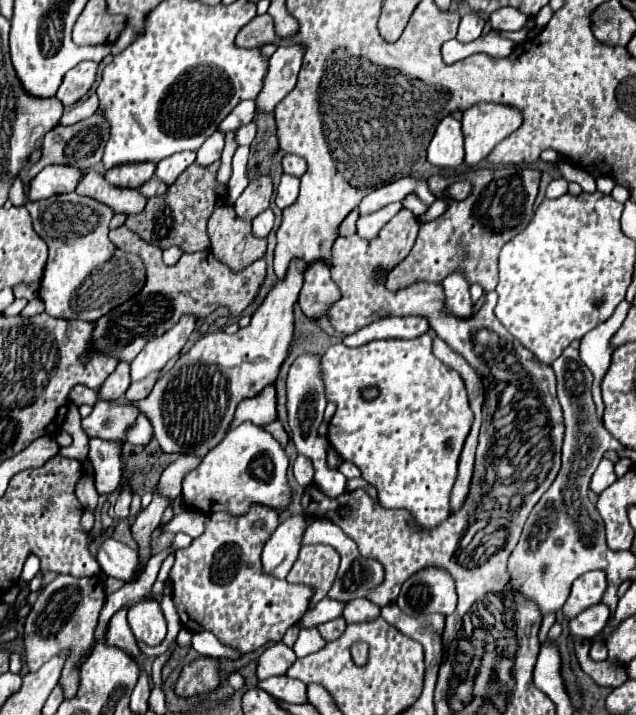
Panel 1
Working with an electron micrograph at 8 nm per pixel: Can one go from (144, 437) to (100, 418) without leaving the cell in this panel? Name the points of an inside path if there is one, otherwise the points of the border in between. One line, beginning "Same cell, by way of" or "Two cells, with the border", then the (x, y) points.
Two cells, with the border (126, 444), (126, 434), (128, 428), (134, 423), (134, 420), (137, 420), (137, 417), (139, 416), (139, 413), (141, 411)

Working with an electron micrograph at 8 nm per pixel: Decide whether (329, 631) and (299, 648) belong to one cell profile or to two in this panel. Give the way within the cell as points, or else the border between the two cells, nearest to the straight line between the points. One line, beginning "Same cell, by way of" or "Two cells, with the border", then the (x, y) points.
Two cells, with the border (316, 627), (317, 631), (320, 633), (320, 636), (324, 638), (324, 640), (327, 643)

